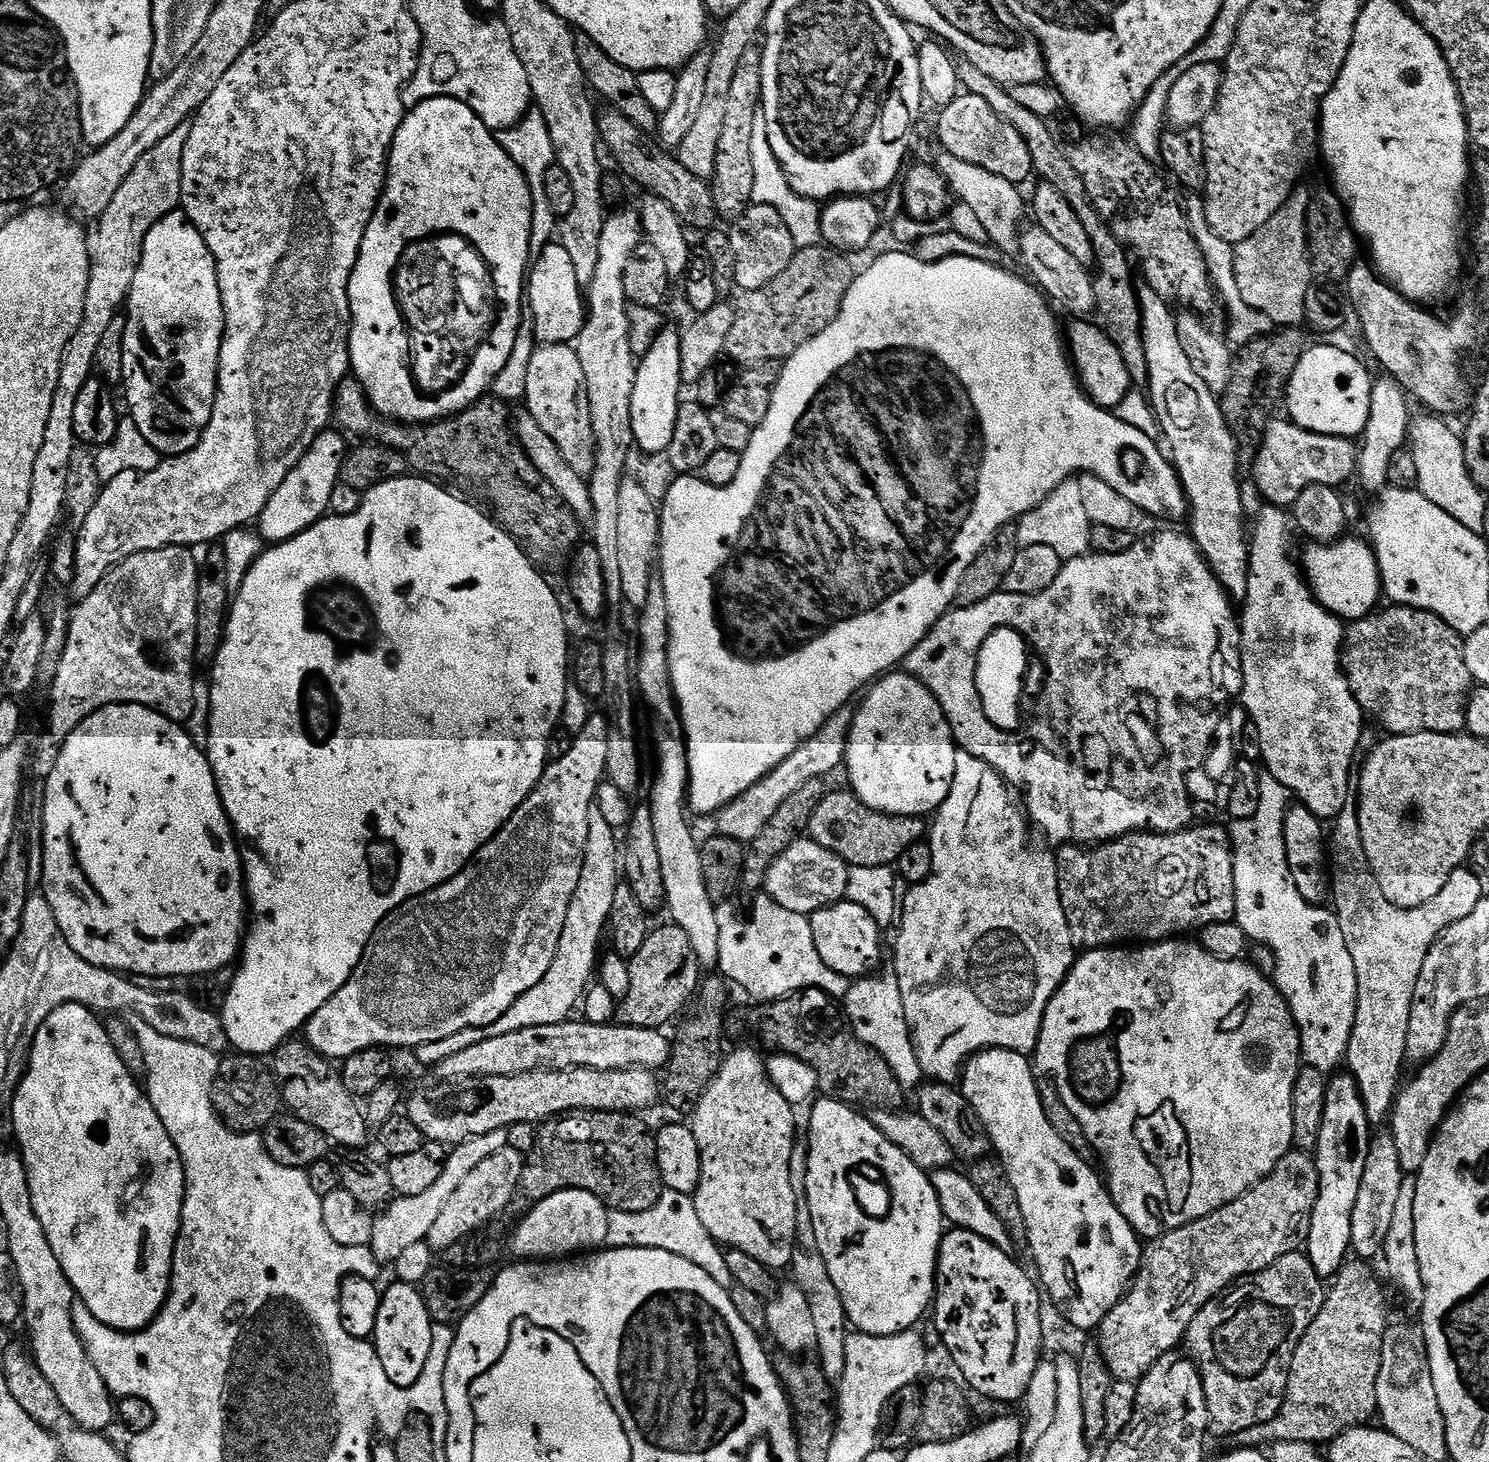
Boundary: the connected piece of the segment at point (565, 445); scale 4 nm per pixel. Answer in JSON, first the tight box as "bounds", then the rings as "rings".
{"bounds":[524,344,596,477],"rings":[[[540,344],[524,368],[524,400],[526,411],[546,430],[550,442],[558,446],[562,458],[574,474],[589,477],[596,461],[594,422],[590,418],[590,402],[582,362],[575,347],[566,344]]]}

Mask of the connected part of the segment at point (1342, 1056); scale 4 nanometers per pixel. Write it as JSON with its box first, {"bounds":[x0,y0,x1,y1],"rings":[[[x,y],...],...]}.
{"bounds":[1230,770,1358,1074],"rings":[[[1267,770],[1261,771],[1258,810],[1250,818],[1235,821],[1230,828],[1236,891],[1235,923],[1242,926],[1249,941],[1265,944],[1276,956],[1274,983],[1296,1020],[1303,1063],[1319,1072],[1332,1074],[1339,1069],[1336,1068],[1339,1064],[1341,1067],[1345,1063],[1348,1054],[1358,1002],[1358,978],[1354,974],[1354,958],[1350,958],[1350,950],[1346,950],[1346,938],[1342,938],[1342,926],[1335,911],[1328,906],[1308,904],[1306,898],[1298,894],[1298,886],[1290,874],[1288,851],[1284,841],[1284,820],[1288,816],[1289,807],[1288,788],[1282,786],[1282,782],[1278,782],[1278,778],[1271,776]]]}

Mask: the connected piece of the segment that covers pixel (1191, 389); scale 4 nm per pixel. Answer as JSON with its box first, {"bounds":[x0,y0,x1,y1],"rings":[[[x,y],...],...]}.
{"bounds":[1138,286,1250,602],"rings":[[[1144,286],[1138,292],[1140,303],[1140,316],[1141,316],[1141,334],[1144,337],[1144,348],[1146,354],[1146,362],[1148,363],[1146,378],[1148,378],[1148,388],[1146,387],[1147,395],[1152,401],[1152,409],[1156,411],[1156,417],[1160,423],[1160,428],[1164,432],[1164,440],[1166,444],[1172,447],[1170,451],[1170,459],[1174,465],[1174,471],[1180,477],[1180,485],[1184,488],[1184,494],[1188,498],[1188,507],[1190,509],[1190,521],[1192,520],[1192,529],[1190,535],[1196,544],[1200,547],[1200,552],[1204,556],[1204,561],[1212,567],[1213,574],[1218,578],[1220,585],[1224,587],[1225,592],[1233,601],[1243,602],[1246,598],[1246,590],[1248,589],[1248,549],[1250,547],[1249,541],[1246,539],[1246,528],[1244,532],[1244,496],[1240,493],[1240,480],[1236,477],[1238,473],[1238,449],[1236,446],[1236,439],[1232,437],[1232,432],[1228,428],[1226,418],[1220,409],[1220,400],[1217,395],[1212,394],[1206,388],[1206,383],[1194,374],[1194,369],[1190,366],[1190,361],[1186,358],[1186,353],[1182,350],[1182,345],[1178,340],[1178,330],[1176,329],[1177,317],[1172,314],[1169,301],[1163,300],[1162,297],[1156,293],[1153,288]]]}

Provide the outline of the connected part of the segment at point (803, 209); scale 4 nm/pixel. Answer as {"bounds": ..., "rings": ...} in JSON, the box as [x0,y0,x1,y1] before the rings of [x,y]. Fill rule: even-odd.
{"bounds":[751,108,822,248],"rings":[[[762,108],[756,112],[753,130],[753,160],[756,163],[754,174],[754,188],[751,201],[760,205],[770,205],[781,214],[782,220],[793,235],[796,248],[817,247],[822,240],[820,228],[821,207],[813,200],[805,196],[797,196],[795,190],[790,186],[788,176],[784,168],[777,160],[773,147],[770,146],[769,130],[774,126],[774,117],[766,114]]]}

